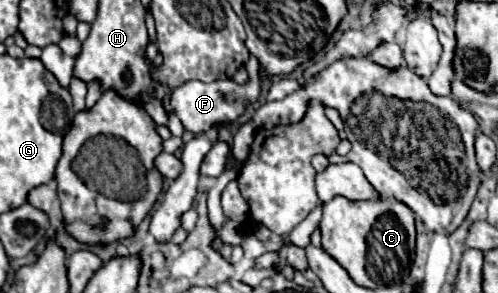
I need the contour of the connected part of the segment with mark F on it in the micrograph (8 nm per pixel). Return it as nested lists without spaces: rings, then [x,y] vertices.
[[[248,74],[246,84],[236,84],[234,80],[214,80],[208,84],[200,80],[190,80],[180,88],[172,90],[172,108],[188,132],[202,134],[212,126],[228,126],[236,122],[244,114],[246,106],[254,104],[258,98],[260,78],[256,74]]]

